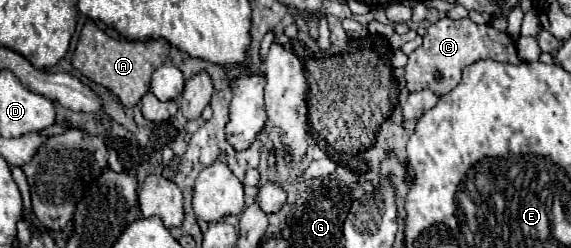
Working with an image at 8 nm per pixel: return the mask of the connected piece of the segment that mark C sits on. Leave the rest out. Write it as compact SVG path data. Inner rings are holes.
M442 17L426 29L424 43L414 53L408 55L408 63L404 67L406 87L410 93L430 89L436 95L444 95L460 83L462 69L480 59L494 59L512 65L522 63L522 59L516 53L514 41L504 31L498 31L492 25L478 25L468 17L466 19Z

